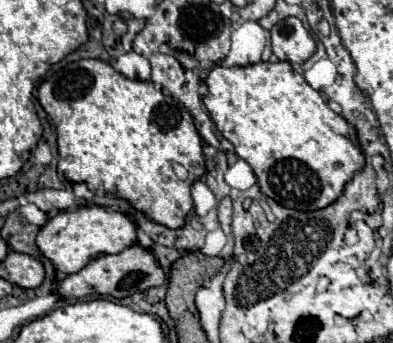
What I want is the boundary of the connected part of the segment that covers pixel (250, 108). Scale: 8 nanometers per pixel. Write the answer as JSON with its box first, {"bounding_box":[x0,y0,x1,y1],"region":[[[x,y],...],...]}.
{"bounding_box":[204,62,364,212],"region":[[[258,62],[246,68],[222,68],[214,66],[206,76],[208,96],[204,106],[210,118],[216,122],[222,136],[234,146],[236,154],[246,160],[256,174],[260,192],[300,212],[320,210],[330,206],[344,194],[344,186],[364,168],[364,154],[350,138],[352,126],[336,112],[330,110],[318,90],[314,90],[302,76],[292,70],[288,62]]]}

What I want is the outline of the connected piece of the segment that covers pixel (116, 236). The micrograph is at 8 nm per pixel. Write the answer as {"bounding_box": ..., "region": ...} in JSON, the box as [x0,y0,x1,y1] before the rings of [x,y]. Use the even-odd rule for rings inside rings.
{"bounding_box":[36,206,136,274],"region":[[[82,206],[64,210],[52,216],[38,232],[36,244],[44,258],[48,258],[56,272],[74,274],[100,254],[120,254],[136,242],[136,226],[120,212],[106,212],[100,206]]]}

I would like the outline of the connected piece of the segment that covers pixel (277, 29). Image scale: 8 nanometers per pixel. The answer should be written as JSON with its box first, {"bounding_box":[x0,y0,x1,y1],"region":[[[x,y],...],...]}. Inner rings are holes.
{"bounding_box":[270,18,316,64],"region":[[[298,18],[280,20],[270,30],[270,38],[274,56],[278,60],[288,60],[290,64],[304,64],[316,52],[316,42],[312,34]]]}

